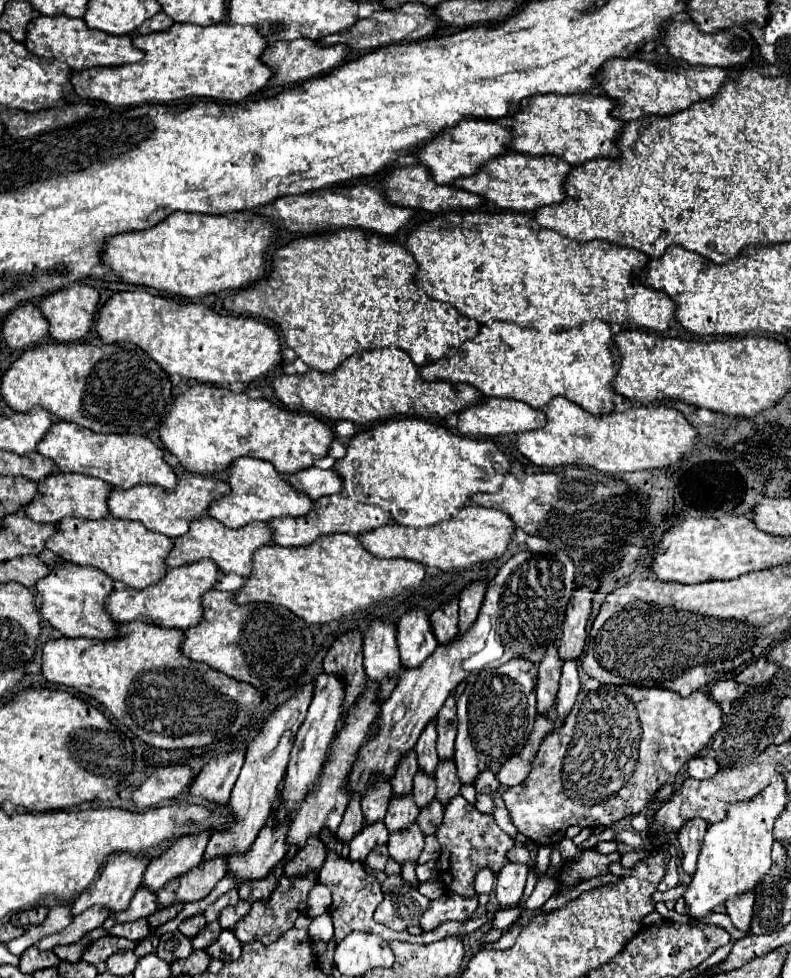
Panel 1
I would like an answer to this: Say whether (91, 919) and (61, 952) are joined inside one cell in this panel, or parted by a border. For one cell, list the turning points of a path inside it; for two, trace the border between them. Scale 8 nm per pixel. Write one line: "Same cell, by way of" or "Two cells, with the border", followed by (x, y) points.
Two cells, with the border (53, 950), (58, 946), (75, 944), (77, 941), (82, 940), (84, 936), (87, 936), (87, 933), (93, 931), (93, 929), (102, 927)

